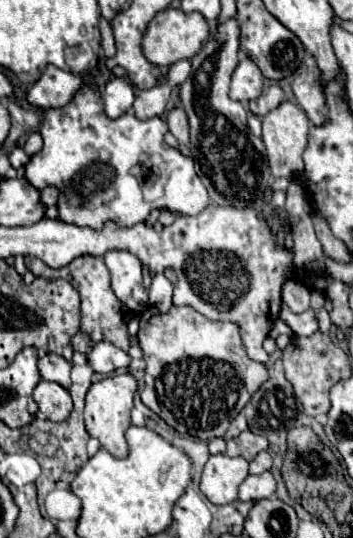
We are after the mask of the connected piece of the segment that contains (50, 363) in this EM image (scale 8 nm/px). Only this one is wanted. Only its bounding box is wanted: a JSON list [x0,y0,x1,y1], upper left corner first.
[39,355,71,387]

